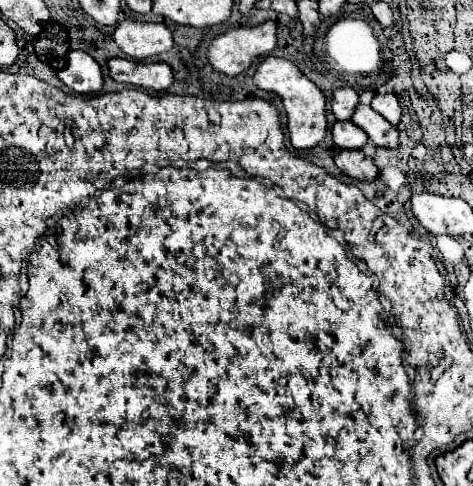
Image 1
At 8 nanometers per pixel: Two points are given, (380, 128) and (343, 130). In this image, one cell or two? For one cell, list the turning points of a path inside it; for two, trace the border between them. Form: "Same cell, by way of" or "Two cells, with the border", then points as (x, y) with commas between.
Two cells, with the border (351, 120), (356, 125), (358, 125), (358, 127), (361, 127), (367, 133), (369, 141)

